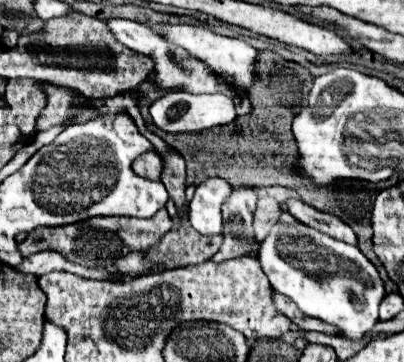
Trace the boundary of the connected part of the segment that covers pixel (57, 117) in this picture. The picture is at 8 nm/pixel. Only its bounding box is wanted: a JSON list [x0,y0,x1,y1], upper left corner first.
[38,85,80,131]

